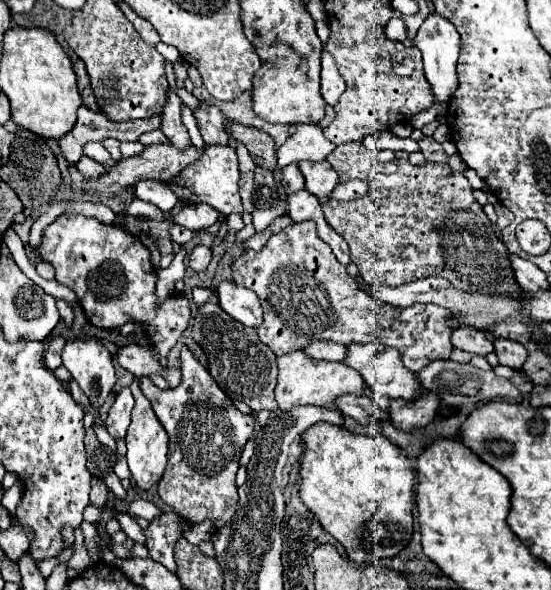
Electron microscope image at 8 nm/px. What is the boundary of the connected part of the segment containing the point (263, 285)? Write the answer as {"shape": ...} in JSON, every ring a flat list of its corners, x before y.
{"shape":[[294,223,292,227,276,233,270,237,266,247,256,253,248,249,246,253,238,255,232,263,234,269,234,283,252,289,264,309,264,323,256,329,260,341,268,345,276,355,286,355,288,351,302,349,312,339,330,339,342,345,348,343,372,343,380,341,388,347,394,347,400,351,404,365,410,371,420,371,434,359,448,359,452,351,450,343,450,311,438,305,412,305,412,307,394,307,388,305,372,295,366,295,362,289,358,289,356,281,346,273,346,267,338,263,336,255,332,255,330,247,320,241,316,235,316,223]]}

